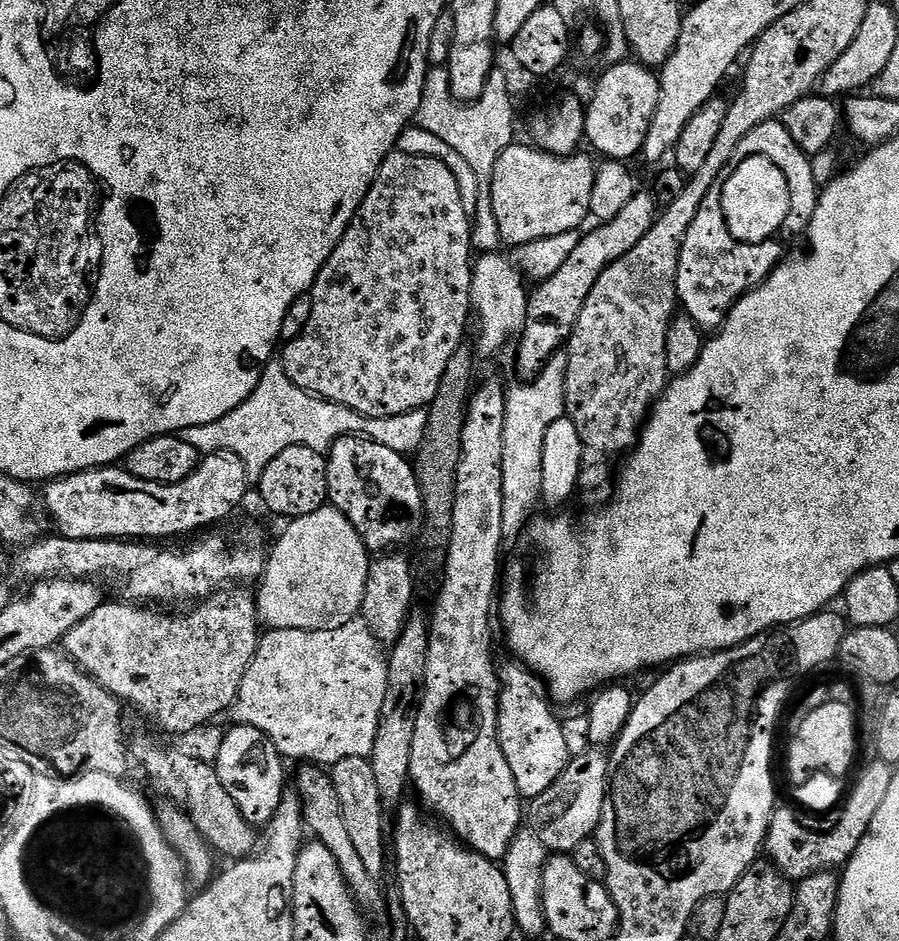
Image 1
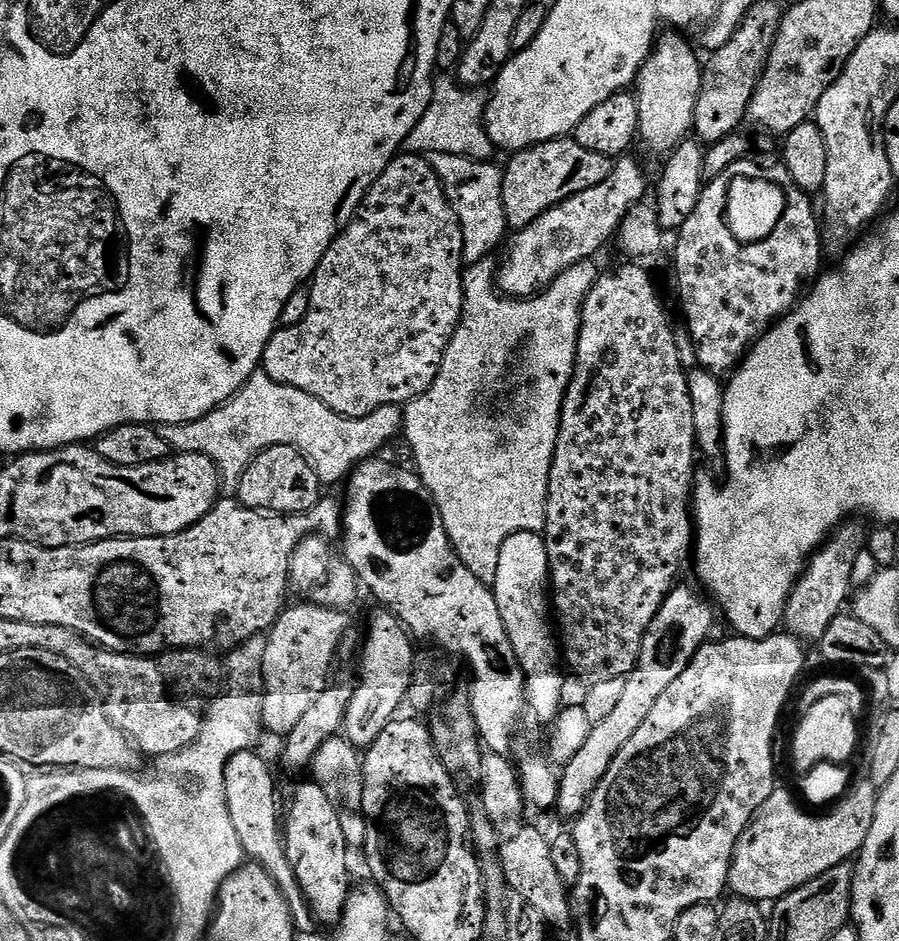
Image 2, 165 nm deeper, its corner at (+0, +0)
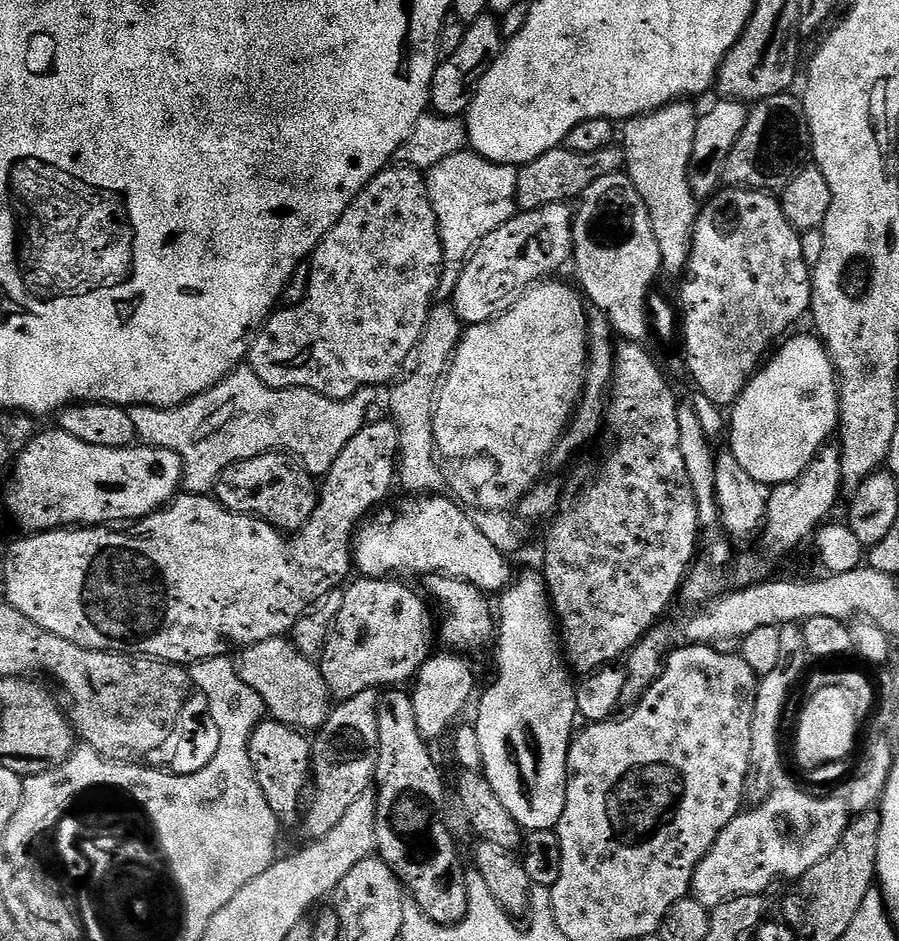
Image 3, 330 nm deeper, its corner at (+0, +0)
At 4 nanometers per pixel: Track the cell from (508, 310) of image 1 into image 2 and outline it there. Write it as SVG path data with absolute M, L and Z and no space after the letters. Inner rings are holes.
M489 258L479 260L467 265L464 270L464 309L460 315L460 325L454 330L450 342L444 351L442 366L438 370L438 378L434 378L434 386L426 390L418 398L414 398L408 404L403 405L404 427L402 429L403 439L408 439L408 448L412 451L412 456L416 459L414 471L419 476L420 481L430 490L434 502L438 506L438 514L442 514L442 526L446 526L448 540L452 543L453 550L458 554L458 558L478 578L478 582L492 585L494 578L498 578L498 554L502 550L502 542L510 538L510 534L519 532L539 532L543 533L546 522L546 502L548 501L548 483L550 482L550 466L552 465L552 455L556 449L556 439L560 429L560 411L564 395L568 389L568 384L572 380L574 366L576 365L576 351L578 350L578 334L580 333L580 311L594 286L594 282L602 274L601 269L596 269L595 259L583 260L574 266L570 266L562 274L558 274L556 281L539 292L537 296L527 298L513 298L504 295L498 287L498 264L495 259ZM516 360L516 380L521 384L521 388L516 392L516 401L512 404L512 412L516 415L516 421L508 428L508 440L500 440L498 433L492 429L492 424L488 420L483 420L480 416L472 416L472 407L476 404L476 395L479 394L484 400L492 400L500 392L500 380L508 376L508 367Z

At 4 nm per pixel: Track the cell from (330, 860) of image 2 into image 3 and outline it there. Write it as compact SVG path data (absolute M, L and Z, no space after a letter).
M265 718L250 734L248 747L250 762L254 766L254 774L266 802L270 802L270 810L274 810L277 821L297 819L310 784L312 770L312 745L304 732L284 725L278 720Z

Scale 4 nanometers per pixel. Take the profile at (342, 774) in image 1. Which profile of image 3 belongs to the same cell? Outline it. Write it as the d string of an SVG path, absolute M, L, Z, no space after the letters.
M279 636L250 645L239 653L238 667L242 682L262 698L271 719L306 734L319 731L328 721L332 702L319 665L301 653L289 639Z

